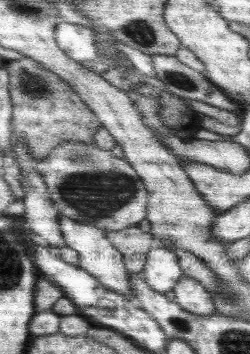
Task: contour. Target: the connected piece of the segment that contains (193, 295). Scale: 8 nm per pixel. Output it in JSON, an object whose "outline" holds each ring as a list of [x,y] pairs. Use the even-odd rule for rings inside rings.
{"outline":[[[180,277],[173,286],[174,301],[189,313],[210,317],[215,314],[211,293],[200,282],[190,277]]]}

